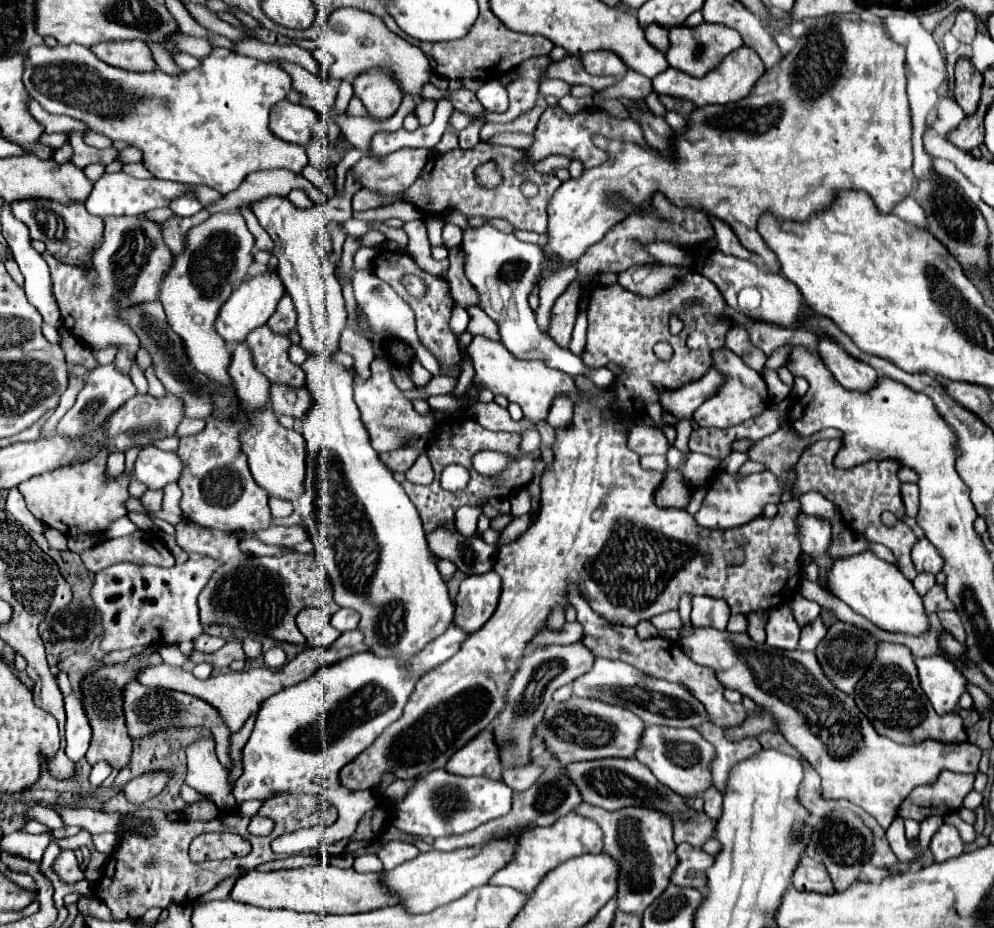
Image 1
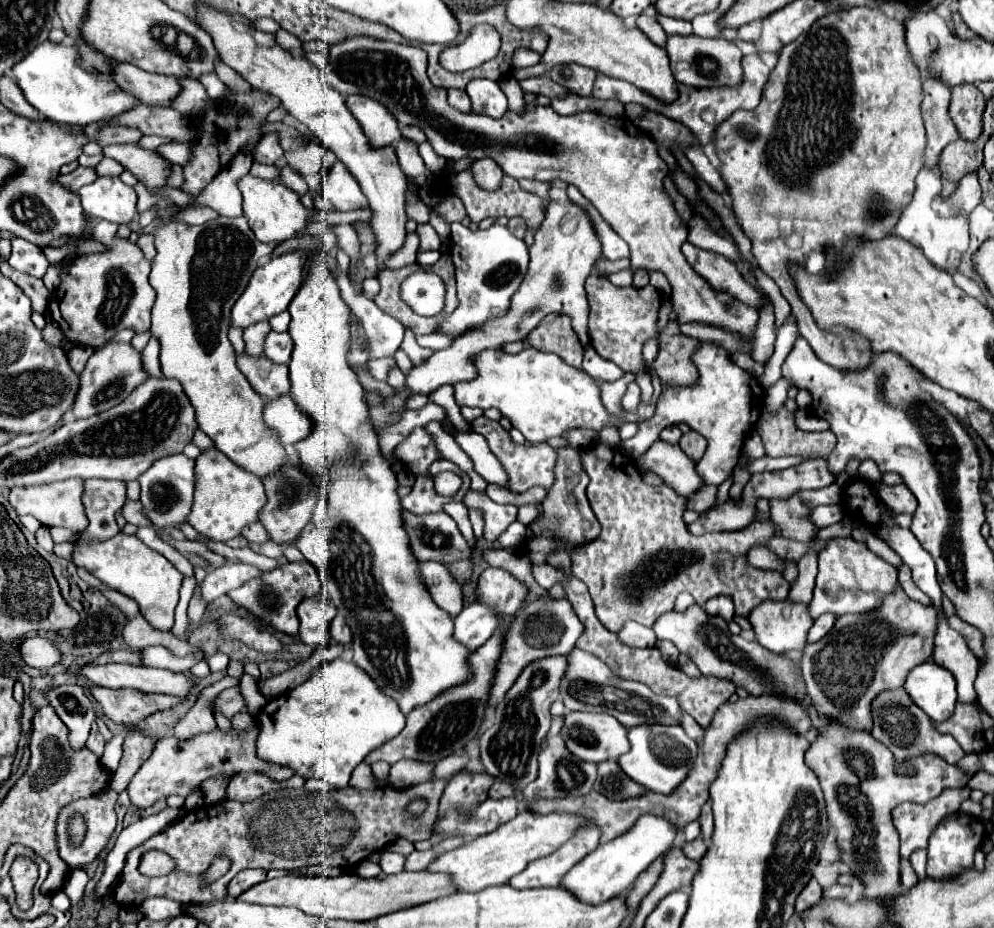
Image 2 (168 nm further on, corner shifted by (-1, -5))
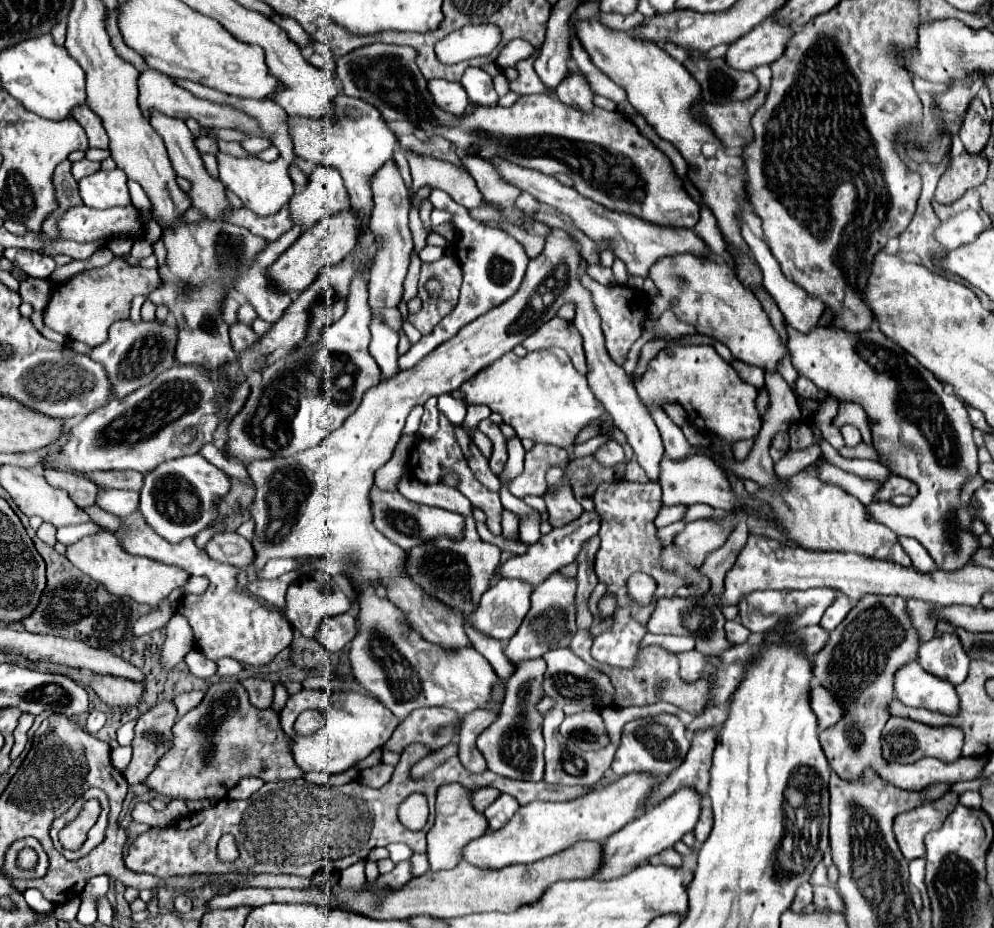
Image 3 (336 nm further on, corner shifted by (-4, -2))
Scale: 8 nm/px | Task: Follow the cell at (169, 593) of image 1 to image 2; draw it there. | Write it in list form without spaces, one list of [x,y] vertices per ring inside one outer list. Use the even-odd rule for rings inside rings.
[[[225,564],[221,568],[213,568],[207,572],[203,582],[203,598],[205,602],[213,602],[215,598],[239,588],[243,582],[253,580],[255,576],[263,576],[263,572],[249,564]]]

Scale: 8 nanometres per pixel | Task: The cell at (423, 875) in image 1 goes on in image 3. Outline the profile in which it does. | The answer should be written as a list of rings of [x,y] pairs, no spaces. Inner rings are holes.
[[[630,775],[620,777],[614,785],[598,787],[574,801],[566,803],[540,803],[534,801],[516,811],[516,815],[498,831],[486,831],[482,837],[472,839],[462,849],[462,859],[480,869],[502,869],[508,865],[528,865],[544,857],[556,855],[578,841],[598,841],[602,843],[612,833],[622,829],[628,821],[640,815],[644,801],[648,799],[652,787],[658,783],[656,777]]]

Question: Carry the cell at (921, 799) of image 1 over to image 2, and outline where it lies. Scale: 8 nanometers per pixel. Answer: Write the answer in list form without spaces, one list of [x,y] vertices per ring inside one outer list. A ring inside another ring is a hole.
[[[969,788],[943,790],[937,800],[923,804],[903,802],[893,810],[893,824],[901,836],[901,858],[909,858],[915,850],[927,848],[927,840],[933,828],[945,814],[959,812],[963,800],[969,798]]]

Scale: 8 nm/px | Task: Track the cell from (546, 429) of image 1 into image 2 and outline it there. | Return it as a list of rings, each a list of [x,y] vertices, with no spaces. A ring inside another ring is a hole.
[[[567,446],[557,450],[557,466],[555,466],[555,484],[547,492],[547,498],[543,500],[543,514],[529,526],[533,536],[541,536],[545,532],[551,532],[555,540],[565,542],[569,546],[581,546],[591,540],[595,540],[601,532],[601,526],[589,506],[589,500],[585,496],[585,488],[589,484],[589,476],[583,470],[579,450]]]

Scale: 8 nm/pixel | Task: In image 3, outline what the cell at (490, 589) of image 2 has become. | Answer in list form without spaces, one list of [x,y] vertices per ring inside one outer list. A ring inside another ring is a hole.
[[[584,511],[578,519],[566,523],[566,525],[562,525],[562,527],[558,527],[558,529],[552,529],[552,531],[546,533],[546,535],[542,535],[538,543],[534,543],[534,545],[528,547],[528,553],[526,553],[526,555],[510,557],[506,563],[500,565],[498,573],[500,573],[500,577],[504,577],[504,579],[520,579],[520,581],[524,581],[524,583],[530,583],[532,587],[538,587],[538,585],[540,585],[542,581],[546,581],[552,573],[556,573],[558,569],[562,569],[564,565],[570,565],[570,563],[576,559],[576,555],[578,555],[578,551],[582,549],[582,545],[584,545],[592,535],[596,535],[598,529],[600,529],[600,517],[598,517],[598,513],[596,513],[596,511],[590,511],[590,513]]]

